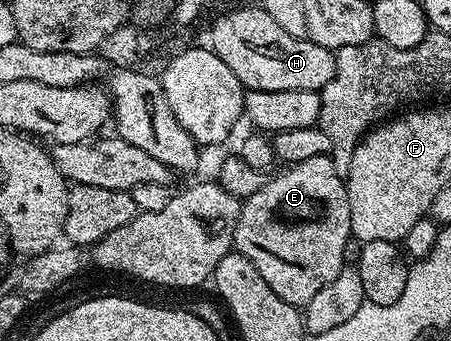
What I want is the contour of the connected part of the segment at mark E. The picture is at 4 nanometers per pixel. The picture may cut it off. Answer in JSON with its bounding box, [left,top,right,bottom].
[233,155,353,309]

